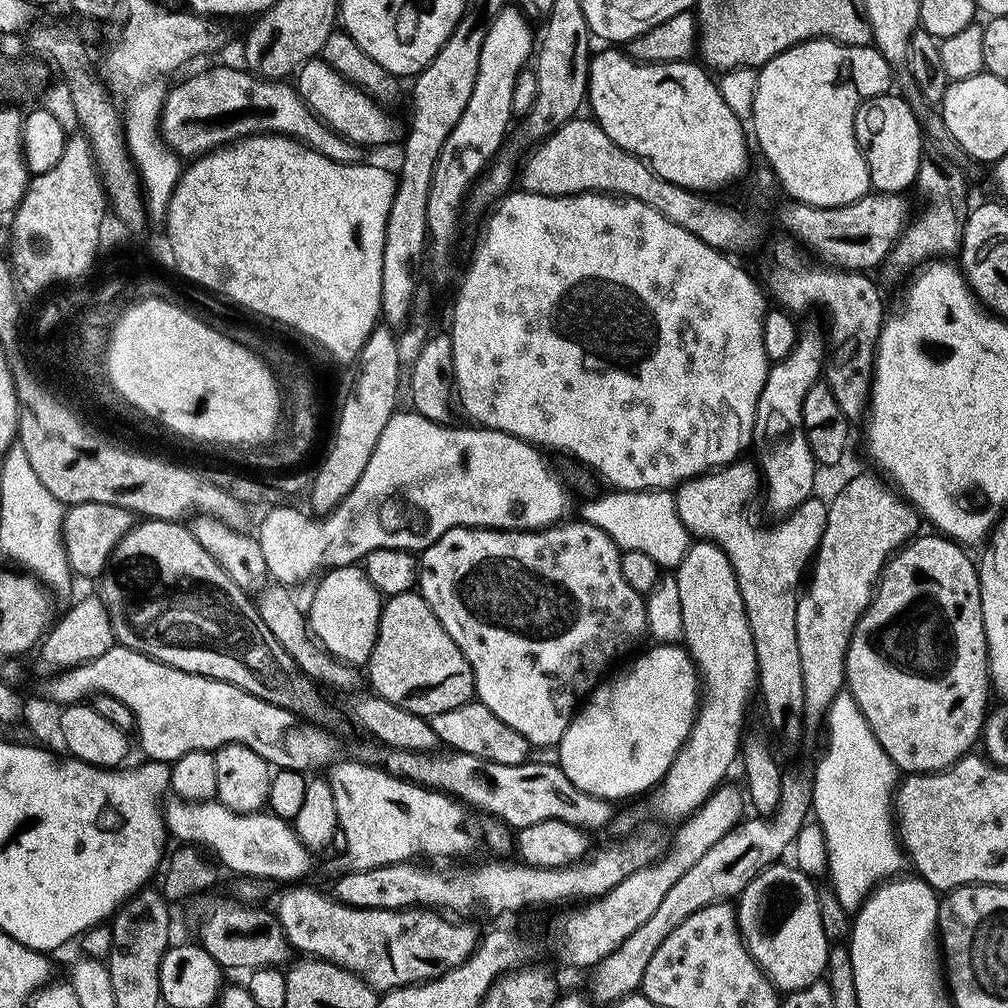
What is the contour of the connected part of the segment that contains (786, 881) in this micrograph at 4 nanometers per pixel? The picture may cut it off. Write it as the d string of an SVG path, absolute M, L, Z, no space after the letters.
M777 862L746 886L735 905L736 925L756 965L781 993L817 983L828 966L828 932L820 913L820 896L813 877L791 863Z

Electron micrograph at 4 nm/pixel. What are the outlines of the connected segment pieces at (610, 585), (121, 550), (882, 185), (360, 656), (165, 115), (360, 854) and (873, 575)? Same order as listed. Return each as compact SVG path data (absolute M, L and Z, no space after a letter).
M576 518L573 524L569 522L561 522L553 524L551 528L542 528L539 530L505 530L503 528L451 528L446 534L442 534L442 538L438 538L438 542L434 542L429 548L424 549L419 557L419 572L418 572L418 591L423 596L424 601L430 606L430 610L434 610L434 614L438 618L438 622L442 622L442 626L446 630L446 634L450 634L450 638L454 638L454 642L458 646L458 650L462 650L462 654L466 658L466 662L470 662L472 673L474 674L474 682L476 690L474 693L475 699L486 705L494 714L498 714L498 718L502 718L502 722L506 722L506 726L514 726L514 730L518 730L518 734L522 734L522 738L528 740L529 745L536 748L550 748L559 745L560 739L566 734L568 723L571 722L573 716L576 715L581 707L582 701L591 693L592 689L597 684L601 683L604 671L615 662L619 656L624 656L643 636L648 632L648 606L645 597L634 590L634 586L630 586L630 582L626 582L626 578L622 578L622 566L620 558L622 549L612 541L607 534L598 526L585 523L584 520Z
M151 518L145 519L143 522L133 523L131 530L122 538L122 542L118 542L118 546L111 552L108 566L105 568L100 582L102 582L100 597L107 608L109 618L111 618L115 639L123 647L145 652L146 655L154 657L155 660L162 662L166 666L174 666L178 670L186 670L190 674L209 676L211 680L230 682L234 686L238 686L242 690L246 690L274 706L290 710L305 722L311 722L317 726L328 726L328 723L335 718L335 710L320 697L319 691L321 689L317 687L315 681L304 675L297 668L294 658L290 658L290 654L286 654L286 650L269 635L268 629L260 621L257 605L253 601L252 604L248 601L249 593L245 589L238 587L230 578L230 574L226 574L226 570L222 570L222 566L218 566L218 562L214 562L214 558L210 558L210 554L206 554L206 550L202 550L202 542L198 542L198 538L194 538L191 527L175 520L153 520Z
M903 95L872 96L856 112L856 139L864 152L872 188L880 194L904 194L916 182L918 166L925 151L925 137L914 110Z
M358 564L329 569L321 578L312 596L310 610L306 612L309 628L332 656L345 664L367 665L374 642L377 641L384 601L382 594Z
M215 66L206 73L181 79L177 88L167 89L160 114L160 136L177 156L195 158L245 136L275 134L291 136L339 164L350 164L357 159L357 145L319 120L291 83L265 80L240 68Z
M337 759L327 765L326 779L333 791L334 806L337 807L337 822L339 829L346 834L346 852L352 854L356 870L381 868L387 864L403 864L415 861L425 852L428 856L468 856L481 843L482 834L472 834L470 838L462 832L460 811L465 805L459 799L433 790L422 784L405 780L385 772L383 768L363 759Z
M855 473L838 496L827 503L826 530L820 539L820 547L812 564L814 576L808 588L808 595L801 593L796 602L798 650L802 658L803 722L808 738L816 737L819 730L821 733L829 706L845 687L845 656L848 653L849 640L854 626L872 601L884 565L893 552L899 551L919 533L918 528L922 525L919 512L902 496L890 493L891 487L887 483L882 484L883 479L879 475L876 476Z

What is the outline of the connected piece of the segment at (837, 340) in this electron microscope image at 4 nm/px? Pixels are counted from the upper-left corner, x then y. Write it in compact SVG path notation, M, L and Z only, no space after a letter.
M780 240L772 248L772 275L766 283L769 295L780 300L779 307L789 313L804 312L817 304L828 308L826 323L826 359L822 369L823 383L834 394L842 414L849 421L863 417L868 411L872 391L872 370L876 363L876 344L884 328L886 311L877 281L860 270L841 270L831 266L803 264L801 249L795 241Z

